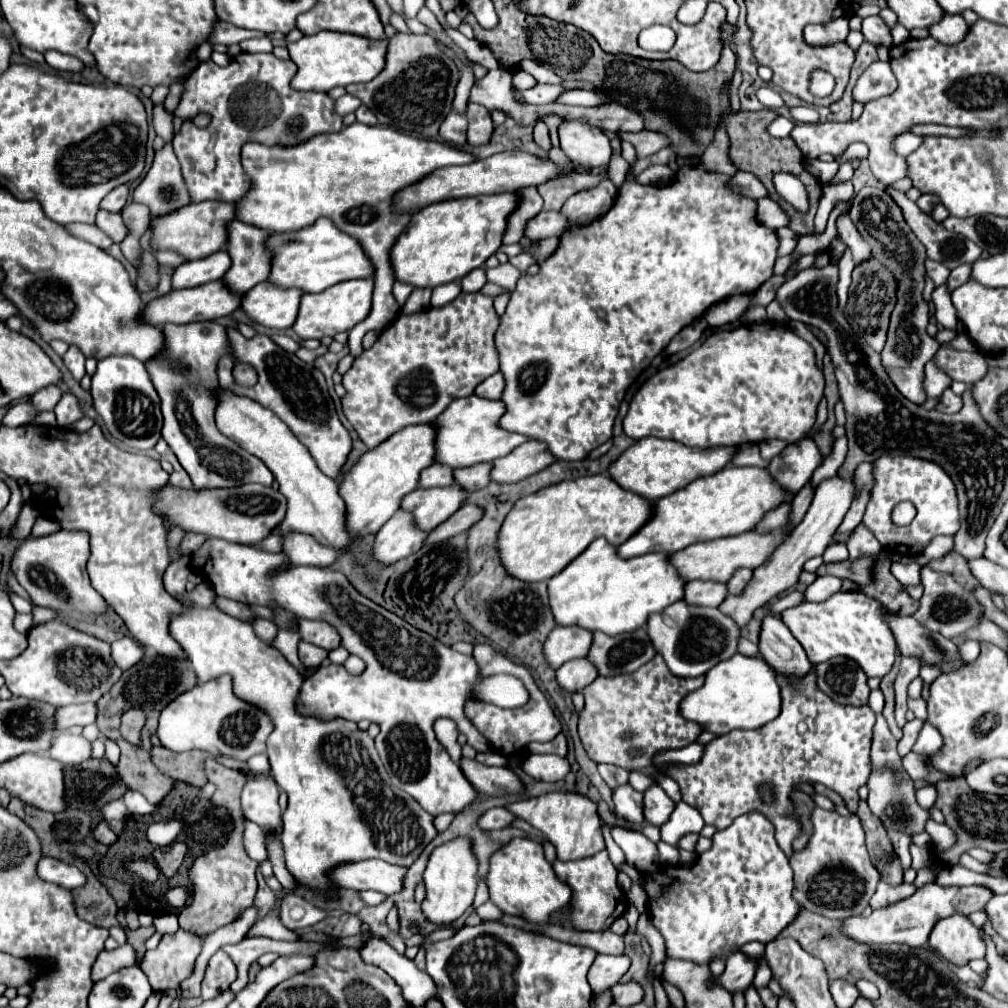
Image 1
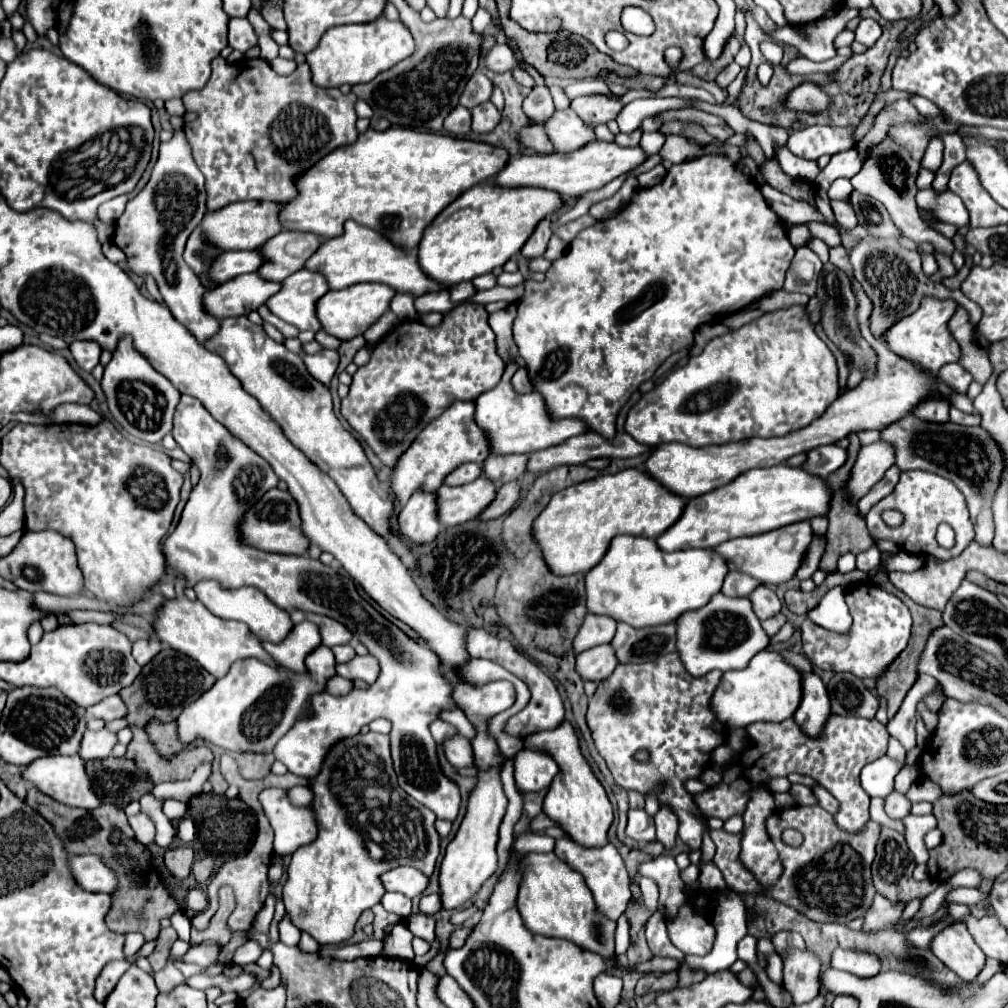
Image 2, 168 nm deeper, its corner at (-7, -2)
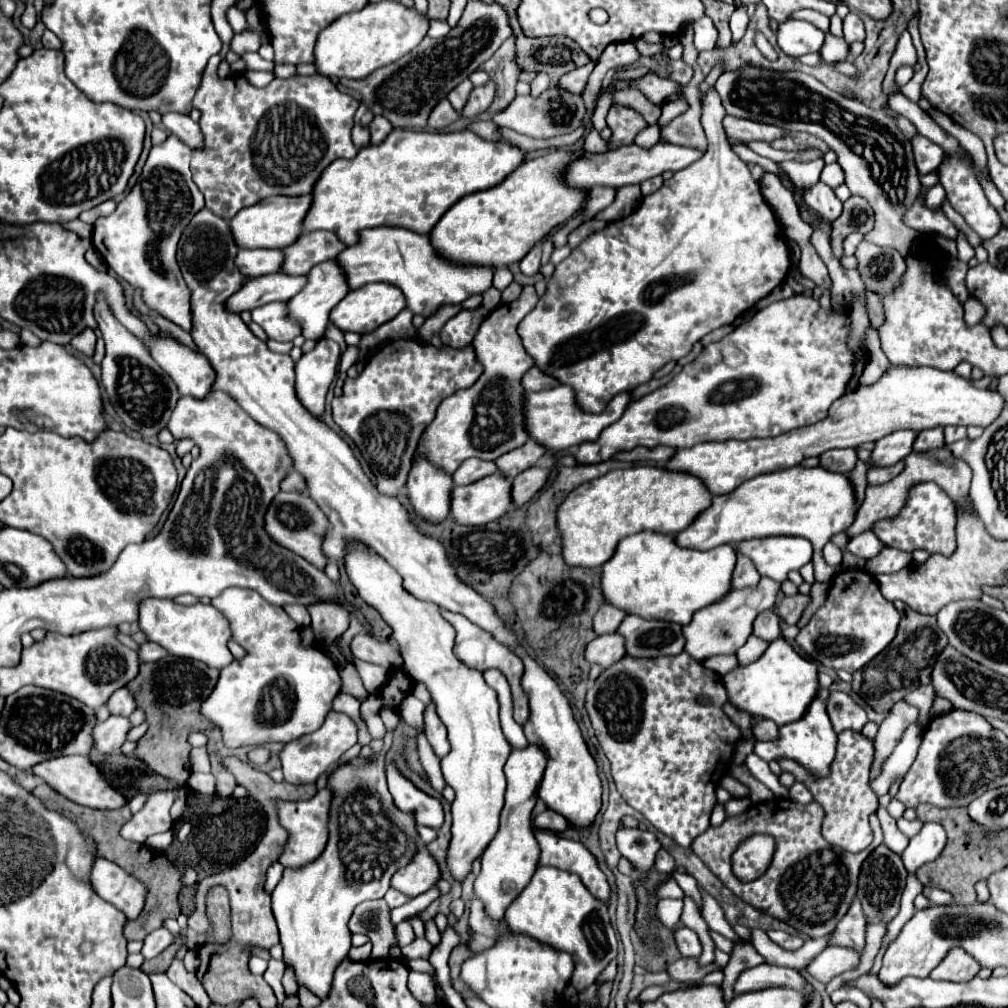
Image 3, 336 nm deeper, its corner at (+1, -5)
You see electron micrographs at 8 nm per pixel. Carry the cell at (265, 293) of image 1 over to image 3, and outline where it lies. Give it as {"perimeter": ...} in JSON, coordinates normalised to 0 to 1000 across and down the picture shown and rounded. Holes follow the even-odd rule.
{"perimeter":[[[319,260],[319,262],[312,264],[304,272],[304,278],[306,278],[304,284],[284,300],[284,308],[286,308],[286,315],[290,315],[292,319],[298,321],[302,335],[317,337],[317,335],[321,335],[321,327],[325,323],[325,312],[327,312],[329,304],[333,304],[333,300],[337,300],[345,292],[345,282],[341,280],[341,272],[337,272],[337,268],[333,268],[333,264],[329,264],[329,260]]]}

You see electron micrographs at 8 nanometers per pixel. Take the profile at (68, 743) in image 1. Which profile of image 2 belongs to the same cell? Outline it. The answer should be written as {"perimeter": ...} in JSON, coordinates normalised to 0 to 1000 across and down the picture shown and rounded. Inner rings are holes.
{"perimeter":[[[105,721],[101,725],[85,725],[81,739],[79,739],[79,751],[81,753],[101,753],[111,747],[111,741],[117,737],[115,727],[107,725]]]}

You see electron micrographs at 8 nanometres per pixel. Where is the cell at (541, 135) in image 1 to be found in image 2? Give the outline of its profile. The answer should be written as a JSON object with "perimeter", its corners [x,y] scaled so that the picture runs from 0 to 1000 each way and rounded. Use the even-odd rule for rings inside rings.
{"perimeter":[[[532,84],[526,94],[520,98],[520,112],[528,118],[544,118],[550,112],[550,102],[548,102],[548,94],[546,88],[542,84]]]}

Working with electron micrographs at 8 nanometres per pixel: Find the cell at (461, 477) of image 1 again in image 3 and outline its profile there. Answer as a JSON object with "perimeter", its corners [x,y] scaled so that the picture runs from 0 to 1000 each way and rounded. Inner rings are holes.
{"perimeter":[[[522,438],[520,442],[506,446],[504,450],[498,450],[496,454],[490,456],[490,460],[494,462],[494,468],[502,474],[510,474],[512,470],[516,470],[518,466],[524,466],[526,462],[532,460],[532,456],[542,448],[540,442],[532,442],[528,438]]]}

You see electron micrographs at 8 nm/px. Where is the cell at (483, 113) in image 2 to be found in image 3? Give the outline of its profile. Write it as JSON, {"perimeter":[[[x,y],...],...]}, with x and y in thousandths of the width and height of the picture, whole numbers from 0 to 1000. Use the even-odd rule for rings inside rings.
{"perimeter":[[[484,81],[482,85],[472,85],[458,109],[460,117],[472,117],[474,113],[482,111],[484,105],[490,99],[490,81]]]}

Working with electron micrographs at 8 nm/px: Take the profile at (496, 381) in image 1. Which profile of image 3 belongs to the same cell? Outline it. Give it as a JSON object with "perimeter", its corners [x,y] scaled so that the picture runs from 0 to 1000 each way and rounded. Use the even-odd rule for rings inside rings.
{"perimeter":[[[526,365],[518,375],[516,375],[516,381],[520,385],[520,389],[528,389],[528,387],[542,387],[542,385],[550,385],[550,381],[554,383],[554,379],[550,375],[544,375],[540,373],[540,369]]]}

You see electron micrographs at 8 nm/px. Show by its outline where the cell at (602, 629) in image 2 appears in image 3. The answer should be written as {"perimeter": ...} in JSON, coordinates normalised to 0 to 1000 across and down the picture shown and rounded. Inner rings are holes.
{"perimeter":[[[597,599],[595,605],[593,605],[591,611],[589,611],[589,627],[591,627],[593,631],[611,627],[611,623],[613,623],[615,617],[619,615],[619,611],[621,611],[621,609],[619,609],[617,605],[611,605],[609,601]]]}

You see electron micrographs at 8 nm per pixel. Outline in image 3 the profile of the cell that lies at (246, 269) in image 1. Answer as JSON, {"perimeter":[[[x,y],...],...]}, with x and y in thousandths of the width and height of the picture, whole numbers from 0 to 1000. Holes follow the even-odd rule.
{"perimeter":[[[302,230],[292,242],[280,246],[282,260],[278,270],[288,274],[304,272],[310,264],[333,256],[339,244],[341,242],[329,230]]]}

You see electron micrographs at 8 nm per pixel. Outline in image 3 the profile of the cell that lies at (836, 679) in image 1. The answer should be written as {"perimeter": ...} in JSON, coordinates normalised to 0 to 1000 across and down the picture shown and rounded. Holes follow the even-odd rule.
{"perimeter":[[[833,685],[823,687],[819,700],[821,700],[821,710],[829,726],[839,724],[839,722],[855,724],[857,718],[861,716],[859,704],[851,700],[839,687],[833,687]]]}

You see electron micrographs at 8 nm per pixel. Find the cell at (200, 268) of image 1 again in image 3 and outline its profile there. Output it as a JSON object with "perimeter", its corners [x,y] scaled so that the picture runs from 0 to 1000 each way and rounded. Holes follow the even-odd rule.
{"perimeter":[[[238,248],[232,260],[242,276],[252,276],[276,270],[280,258],[278,248]]]}

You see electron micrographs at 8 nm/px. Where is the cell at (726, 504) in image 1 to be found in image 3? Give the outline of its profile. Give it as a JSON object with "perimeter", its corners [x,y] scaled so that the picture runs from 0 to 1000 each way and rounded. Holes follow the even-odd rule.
{"perimeter":[[[786,462],[762,470],[748,472],[736,478],[730,486],[718,492],[708,492],[706,500],[690,512],[690,516],[669,532],[677,544],[704,546],[714,540],[728,540],[758,532],[796,532],[806,538],[809,575],[823,578],[831,563],[821,561],[816,552],[817,540],[831,528],[839,526],[847,516],[849,500],[845,480],[839,470],[821,468],[817,464]]]}

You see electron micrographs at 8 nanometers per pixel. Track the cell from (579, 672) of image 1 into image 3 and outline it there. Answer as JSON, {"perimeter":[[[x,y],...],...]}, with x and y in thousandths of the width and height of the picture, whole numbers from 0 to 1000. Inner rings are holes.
{"perimeter":[[[611,627],[589,633],[579,645],[581,657],[593,659],[597,665],[611,659],[617,651],[619,651],[619,639],[617,639],[617,633]]]}

